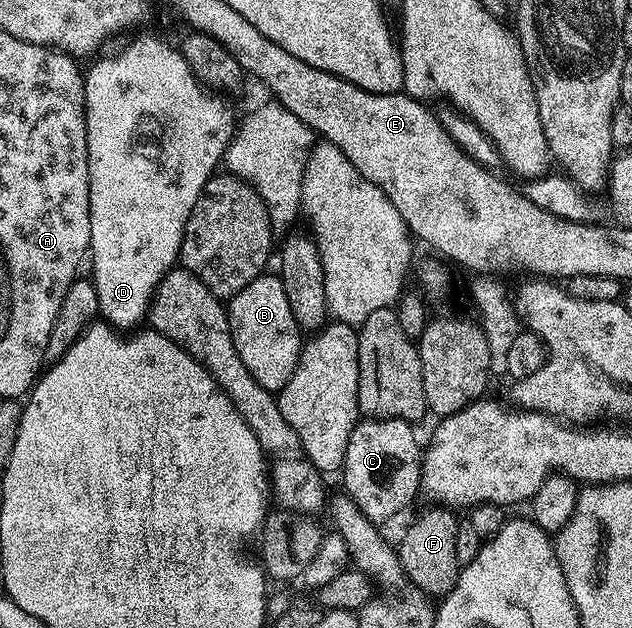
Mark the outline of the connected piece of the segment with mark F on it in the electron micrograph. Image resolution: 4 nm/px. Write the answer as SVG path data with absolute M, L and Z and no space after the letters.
M435 505L430 509L432 511L425 511L412 521L411 528L403 535L403 540L397 543L397 550L411 584L428 597L442 597L450 593L453 585L457 585L461 570L457 561L457 525L460 520L455 516L454 510L446 507Z

